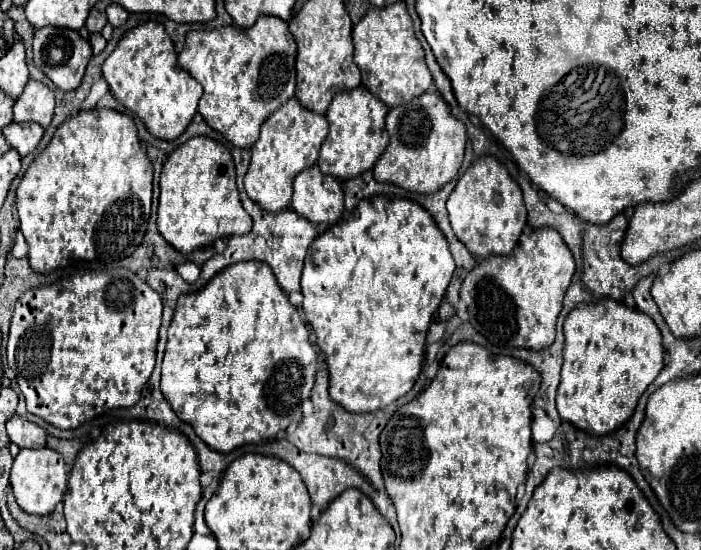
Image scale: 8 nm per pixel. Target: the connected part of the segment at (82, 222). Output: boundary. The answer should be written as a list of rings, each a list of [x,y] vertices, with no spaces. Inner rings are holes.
[[[107,108],[79,112],[65,120],[49,146],[31,162],[17,188],[19,230],[29,244],[29,266],[47,274],[65,268],[73,260],[115,262],[131,256],[143,240],[151,212],[153,166],[141,148],[135,122],[127,114]]]

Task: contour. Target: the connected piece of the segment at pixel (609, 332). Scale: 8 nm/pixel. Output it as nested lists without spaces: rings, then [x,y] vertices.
[[[599,300],[599,304],[581,304],[567,316],[563,356],[557,392],[559,416],[577,430],[603,436],[633,416],[641,394],[663,368],[665,350],[661,332],[647,314],[615,300]]]

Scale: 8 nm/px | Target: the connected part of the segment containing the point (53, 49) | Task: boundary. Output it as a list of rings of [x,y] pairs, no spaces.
[[[45,26],[41,30],[35,30],[35,40],[33,40],[33,62],[53,80],[57,88],[63,92],[75,90],[81,84],[81,78],[85,74],[87,62],[91,58],[91,44],[79,36],[75,30],[67,28],[55,28],[55,26]]]

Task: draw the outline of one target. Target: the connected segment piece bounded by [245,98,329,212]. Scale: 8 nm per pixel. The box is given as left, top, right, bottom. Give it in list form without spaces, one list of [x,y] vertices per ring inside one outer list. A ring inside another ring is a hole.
[[[291,98],[279,110],[275,110],[261,126],[261,138],[251,148],[251,164],[245,174],[247,196],[267,212],[281,212],[289,208],[293,196],[295,176],[317,162],[319,148],[329,132],[325,116],[315,114],[299,106],[297,98]]]

